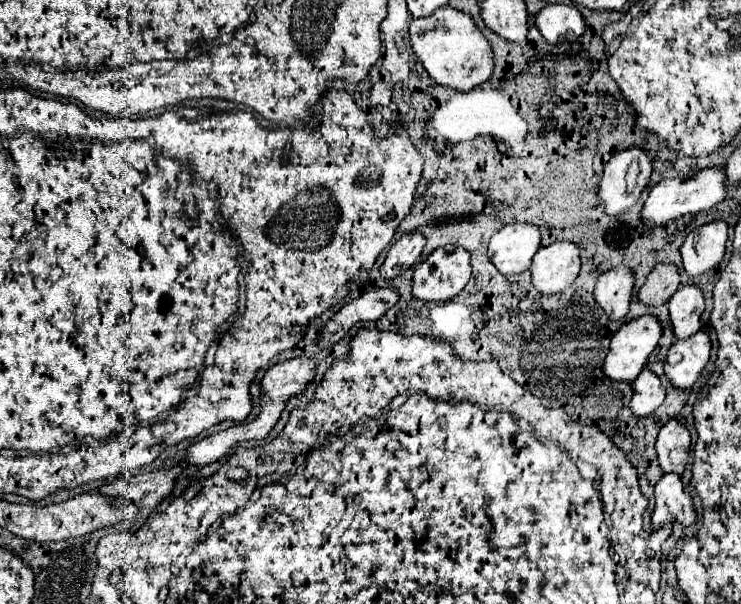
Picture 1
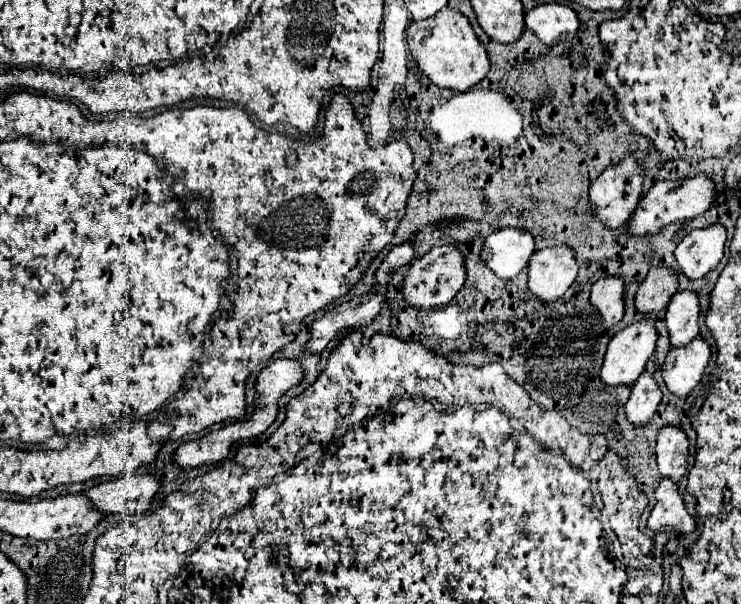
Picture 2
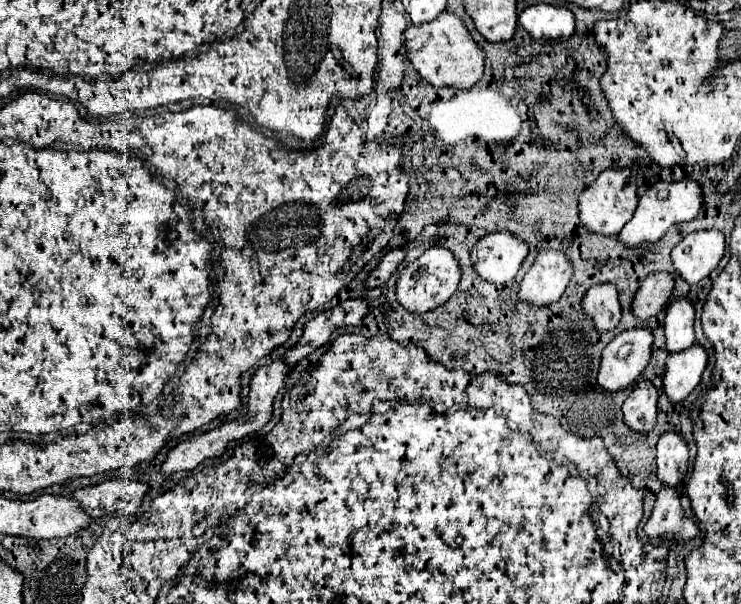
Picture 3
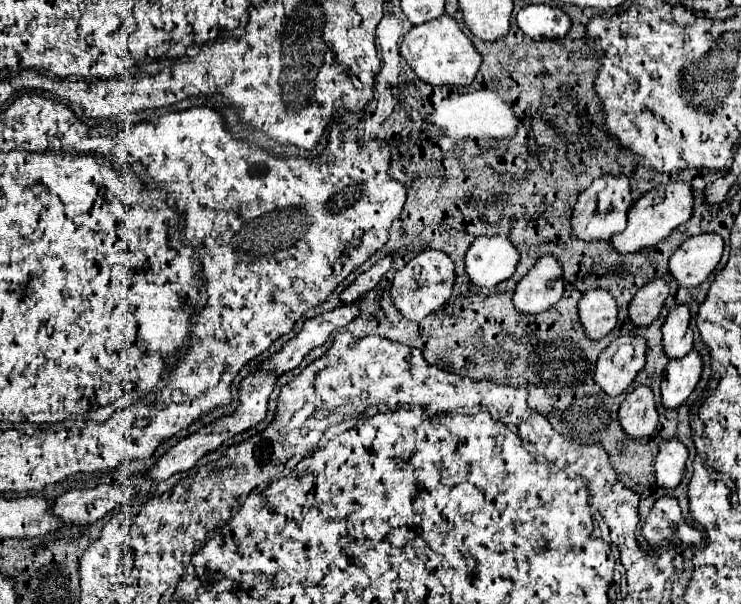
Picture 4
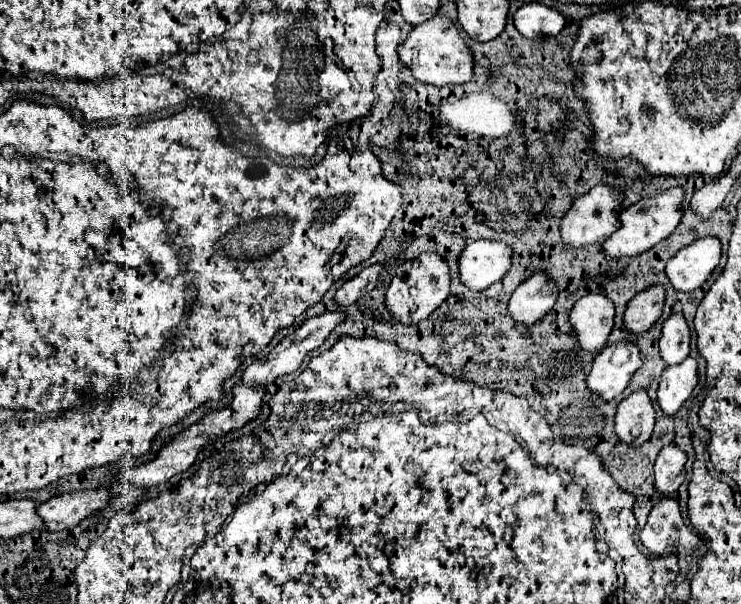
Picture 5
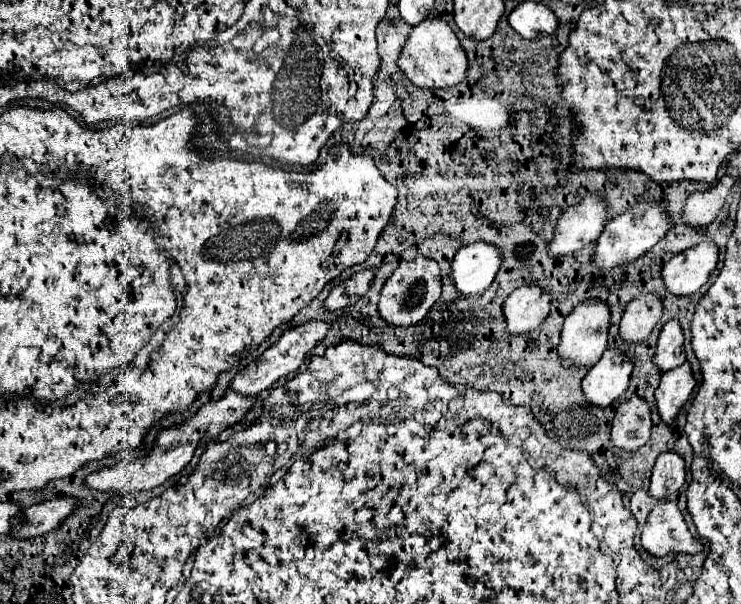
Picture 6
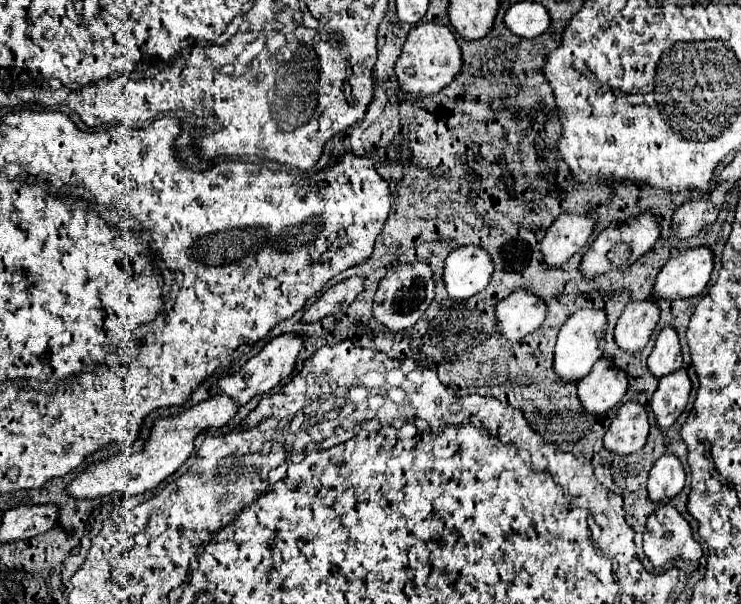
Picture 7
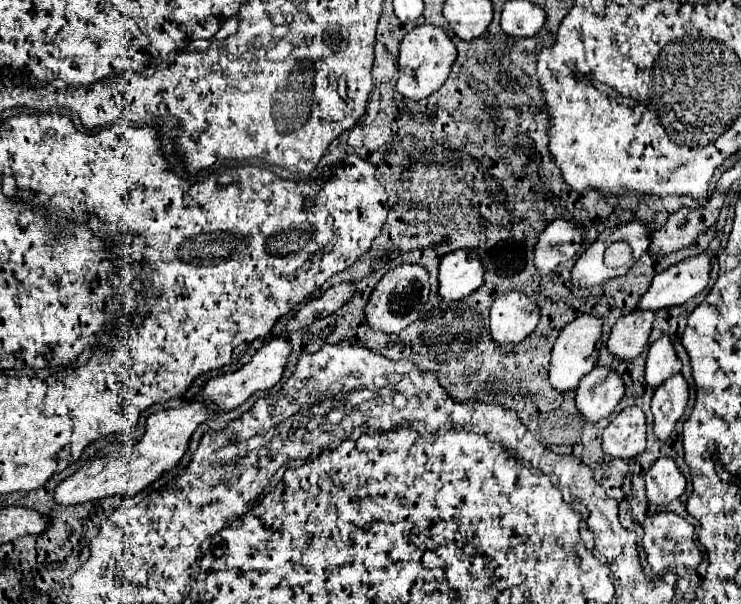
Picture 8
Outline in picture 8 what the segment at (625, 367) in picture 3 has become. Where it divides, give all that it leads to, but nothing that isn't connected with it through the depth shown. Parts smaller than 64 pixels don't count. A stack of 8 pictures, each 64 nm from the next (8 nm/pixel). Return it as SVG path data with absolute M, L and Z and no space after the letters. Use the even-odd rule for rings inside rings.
M596 366L588 378L580 380L576 390L576 406L588 422L608 418L624 396L624 382L614 370Z

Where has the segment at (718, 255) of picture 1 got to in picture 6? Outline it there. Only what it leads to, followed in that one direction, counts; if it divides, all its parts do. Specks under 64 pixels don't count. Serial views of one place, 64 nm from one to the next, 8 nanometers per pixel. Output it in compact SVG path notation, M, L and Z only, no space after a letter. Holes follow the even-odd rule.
M696 244L664 264L662 282L674 296L692 296L708 282L716 262L718 248L714 244Z

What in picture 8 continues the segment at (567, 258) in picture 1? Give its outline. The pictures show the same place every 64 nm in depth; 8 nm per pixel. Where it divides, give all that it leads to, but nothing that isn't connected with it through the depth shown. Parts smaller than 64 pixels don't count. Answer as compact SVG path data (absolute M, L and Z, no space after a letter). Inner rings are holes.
M508 292L490 308L490 334L498 346L518 344L538 324L538 304L520 292Z

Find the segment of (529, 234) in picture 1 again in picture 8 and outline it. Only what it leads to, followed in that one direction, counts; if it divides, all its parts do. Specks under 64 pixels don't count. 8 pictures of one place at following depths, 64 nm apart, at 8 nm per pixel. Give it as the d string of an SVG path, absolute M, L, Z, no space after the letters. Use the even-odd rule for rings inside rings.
M456 250L440 258L440 268L438 268L438 296L444 300L460 300L468 296L472 290L482 286L484 282L484 266L480 266L480 258L476 254L466 252L466 250Z

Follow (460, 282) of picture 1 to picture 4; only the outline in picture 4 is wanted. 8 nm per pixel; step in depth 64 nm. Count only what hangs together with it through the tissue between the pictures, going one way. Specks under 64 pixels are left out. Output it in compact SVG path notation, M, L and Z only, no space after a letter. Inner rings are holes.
M424 250L414 260L410 260L402 270L396 272L390 288L390 298L404 318L408 318L410 322L420 322L450 298L452 286L454 286L452 260L440 250Z

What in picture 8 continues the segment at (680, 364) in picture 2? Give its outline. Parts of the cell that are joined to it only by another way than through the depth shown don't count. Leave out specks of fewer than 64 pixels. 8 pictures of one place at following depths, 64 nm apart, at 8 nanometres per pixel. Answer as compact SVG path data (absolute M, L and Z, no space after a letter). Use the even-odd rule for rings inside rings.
M682 374L672 376L668 382L656 388L652 396L652 414L654 414L654 434L660 442L668 442L670 434L682 418L688 402L688 384Z

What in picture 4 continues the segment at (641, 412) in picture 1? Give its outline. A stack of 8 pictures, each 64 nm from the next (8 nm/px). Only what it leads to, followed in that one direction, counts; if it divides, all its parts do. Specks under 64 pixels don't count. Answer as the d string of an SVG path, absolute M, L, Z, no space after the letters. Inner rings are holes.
M640 386L632 390L620 404L618 418L626 436L634 440L648 438L658 424L658 412L652 390L648 386Z

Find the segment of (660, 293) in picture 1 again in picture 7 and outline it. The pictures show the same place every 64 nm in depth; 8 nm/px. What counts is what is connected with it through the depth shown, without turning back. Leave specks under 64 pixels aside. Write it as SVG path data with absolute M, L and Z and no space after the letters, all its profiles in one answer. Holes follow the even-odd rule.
M648 300L628 304L614 328L614 342L618 344L618 348L630 354L640 352L648 344L658 316L660 308L652 306L652 302Z

